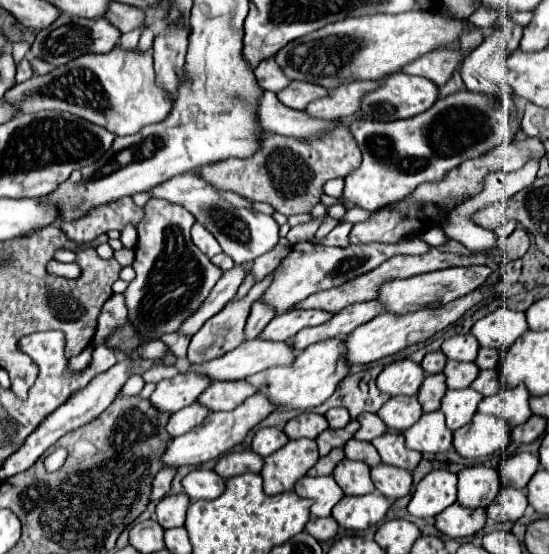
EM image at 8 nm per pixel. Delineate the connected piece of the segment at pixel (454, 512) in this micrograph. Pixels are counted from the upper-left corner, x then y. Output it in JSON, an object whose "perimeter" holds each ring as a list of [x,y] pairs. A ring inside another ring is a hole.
{"perimeter":[[[459,503],[447,507],[443,513],[435,517],[435,527],[447,537],[469,537],[483,529],[485,525],[485,509],[469,509]]]}

